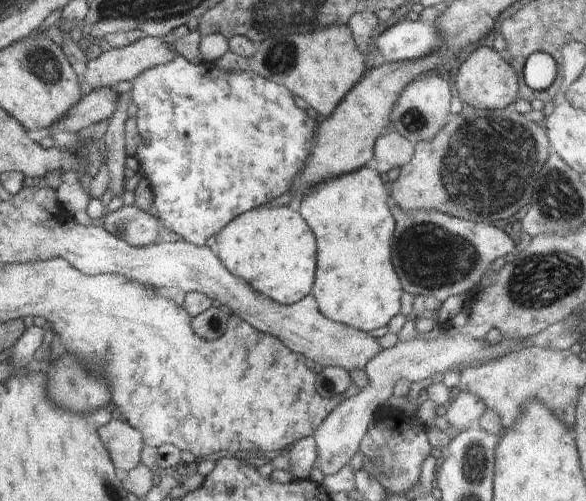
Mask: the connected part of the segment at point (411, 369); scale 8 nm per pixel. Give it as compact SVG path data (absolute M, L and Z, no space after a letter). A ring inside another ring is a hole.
M441 334L437 339L398 341L393 347L379 350L365 365L363 371L368 378L368 384L349 399L343 399L333 411L318 425L314 432L314 440L318 449L319 468L324 475L339 471L359 451L361 440L367 433L369 426L377 419L387 399L394 394L394 385L398 379L409 379L411 382L429 379L431 375L444 374L454 371L462 363L487 363L493 358L500 358L507 352L515 351L515 345L521 340L502 338L496 345L486 345L485 339L474 340L467 334L448 336Z

